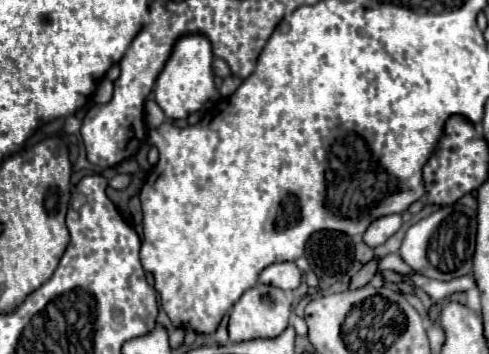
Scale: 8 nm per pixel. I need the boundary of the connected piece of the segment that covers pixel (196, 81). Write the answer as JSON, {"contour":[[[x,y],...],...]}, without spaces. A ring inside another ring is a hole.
{"contour":[[[190,34],[190,36],[182,36],[164,70],[160,72],[158,80],[156,80],[156,104],[164,110],[166,118],[170,120],[182,120],[188,118],[192,112],[198,112],[206,100],[216,100],[218,92],[214,88],[214,76],[212,76],[212,46],[210,42],[202,36],[202,34]]]}

